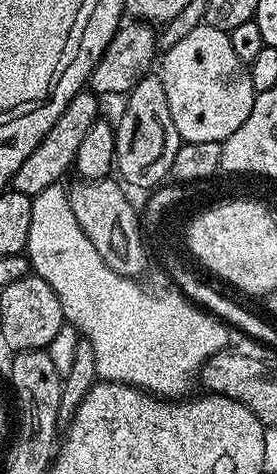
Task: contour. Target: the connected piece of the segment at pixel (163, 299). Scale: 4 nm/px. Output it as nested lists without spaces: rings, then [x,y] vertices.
[[[63,183],[46,186],[42,194],[32,197],[26,255],[31,271],[50,282],[50,290],[58,294],[65,321],[83,339],[90,342],[94,350],[96,375],[100,380],[113,380],[115,384],[143,388],[153,396],[161,398],[180,398],[187,393],[184,391],[191,386],[192,379],[201,375],[208,359],[230,344],[229,325],[219,316],[193,303],[181,291],[151,292],[140,285],[139,279],[110,270],[102,254],[94,250],[94,242],[86,238],[86,230],[78,226],[78,218],[74,218],[74,210],[70,210],[68,188]]]

